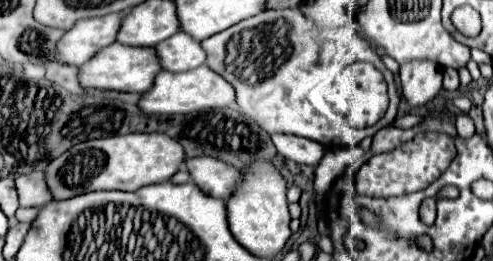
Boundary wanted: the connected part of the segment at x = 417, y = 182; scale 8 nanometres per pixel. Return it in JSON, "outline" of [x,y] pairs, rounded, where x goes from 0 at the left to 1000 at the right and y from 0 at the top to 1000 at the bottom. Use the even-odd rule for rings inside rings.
{"outline":[[[850,513],[842,536],[813,552],[809,567],[765,590],[740,621],[724,667],[724,736],[753,759],[789,759],[850,736],[882,697],[895,659],[923,605],[923,559],[911,521],[899,513]]]}

